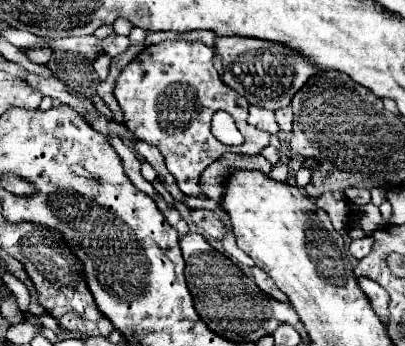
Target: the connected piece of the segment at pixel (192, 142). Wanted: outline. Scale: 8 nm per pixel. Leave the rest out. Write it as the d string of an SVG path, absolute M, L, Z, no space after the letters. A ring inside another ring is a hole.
M174 40L174 42L160 42L154 46L146 46L118 76L116 80L116 100L124 112L124 124L128 126L130 132L134 132L140 140L156 146L164 160L166 160L166 168L170 170L170 174L176 178L180 190L186 196L202 196L200 188L198 188L198 178L202 174L202 170L206 166L210 166L214 160L218 160L220 156L224 156L226 152L234 152L234 154L260 154L260 150L264 146L268 146L270 134L264 130L258 130L254 126L250 126L248 120L248 100L234 94L232 88L224 86L222 80L218 78L218 72L212 64L212 54L210 48L204 46L202 42L188 42L188 40ZM216 110L226 110L230 112L230 116L234 118L238 130L242 132L242 136L246 138L244 144L240 146L226 146L222 142L218 142L212 132L210 132L210 122L212 122L212 114Z

